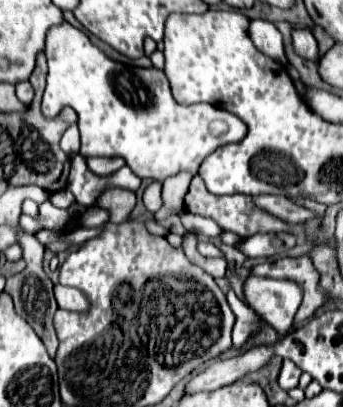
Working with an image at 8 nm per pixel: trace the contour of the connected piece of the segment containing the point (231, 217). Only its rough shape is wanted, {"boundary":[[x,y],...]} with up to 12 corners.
{"boundary":[[195,176],[185,210],[249,238],[291,232],[253,196],[215,196]]}

